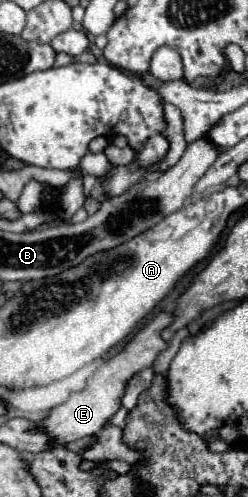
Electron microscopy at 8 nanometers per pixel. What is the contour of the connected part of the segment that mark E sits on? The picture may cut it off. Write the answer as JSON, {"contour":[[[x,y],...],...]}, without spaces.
{"contour":[[[159,313],[157,317],[153,317],[143,329],[139,329],[135,333],[135,337],[113,357],[109,357],[95,373],[93,377],[87,379],[87,385],[81,391],[73,391],[69,395],[67,401],[63,401],[61,405],[53,407],[47,417],[43,421],[37,423],[37,427],[49,437],[53,447],[67,447],[69,443],[95,435],[105,423],[107,419],[121,407],[119,399],[123,395],[123,387],[127,383],[127,379],[135,373],[139,373],[145,367],[151,367],[151,363],[155,361],[155,357],[159,355],[159,351],[163,351],[167,347],[167,343],[159,337],[161,329],[165,329],[171,323],[171,313]]]}

